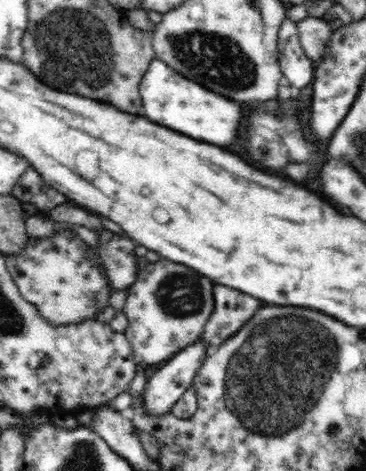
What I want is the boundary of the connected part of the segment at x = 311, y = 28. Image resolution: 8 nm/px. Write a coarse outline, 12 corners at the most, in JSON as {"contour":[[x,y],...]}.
{"contour":[[327,19],[298,22],[304,53],[316,62],[327,54],[333,34]]}

